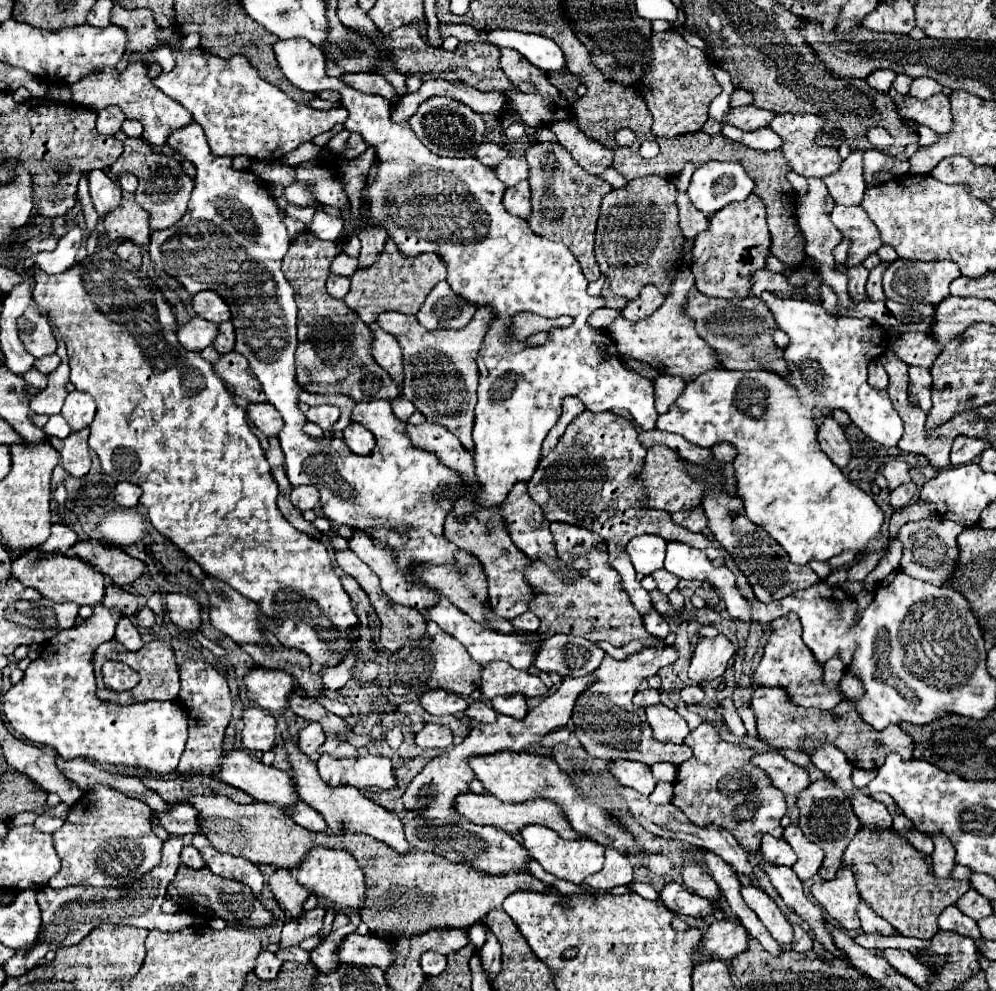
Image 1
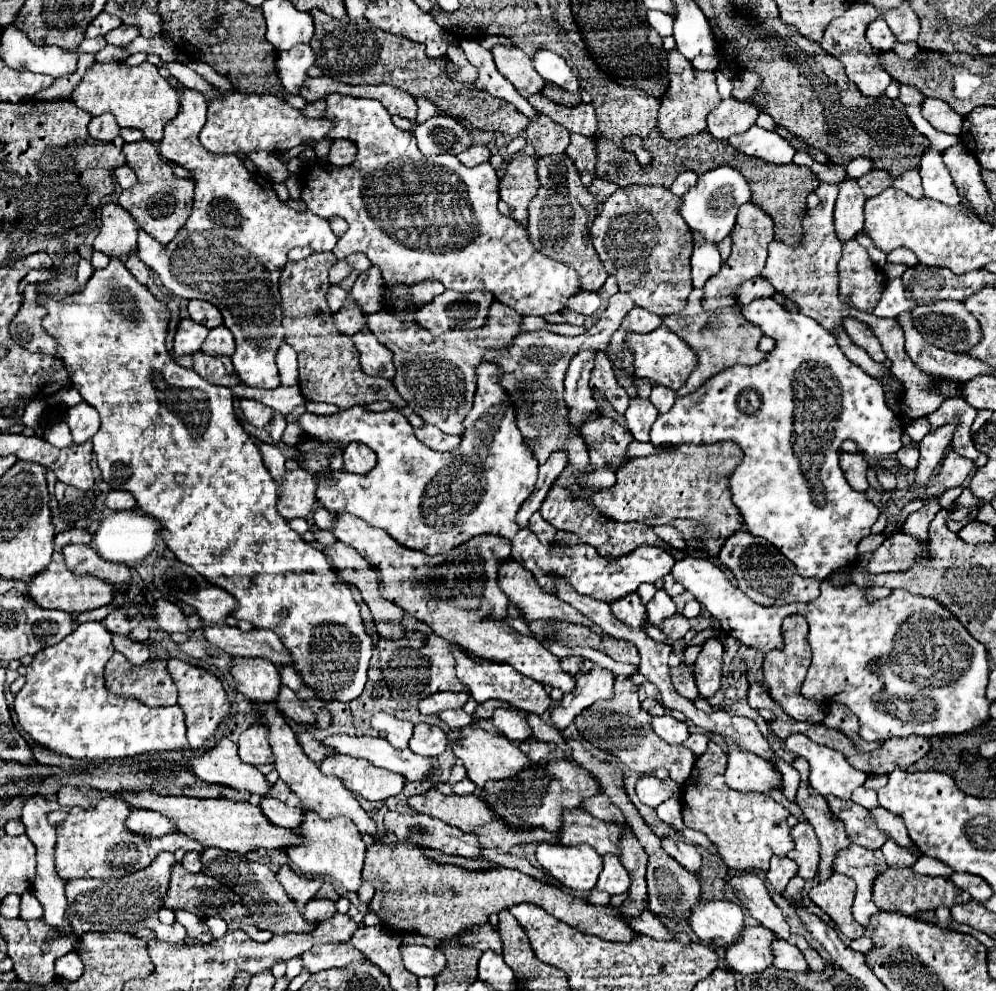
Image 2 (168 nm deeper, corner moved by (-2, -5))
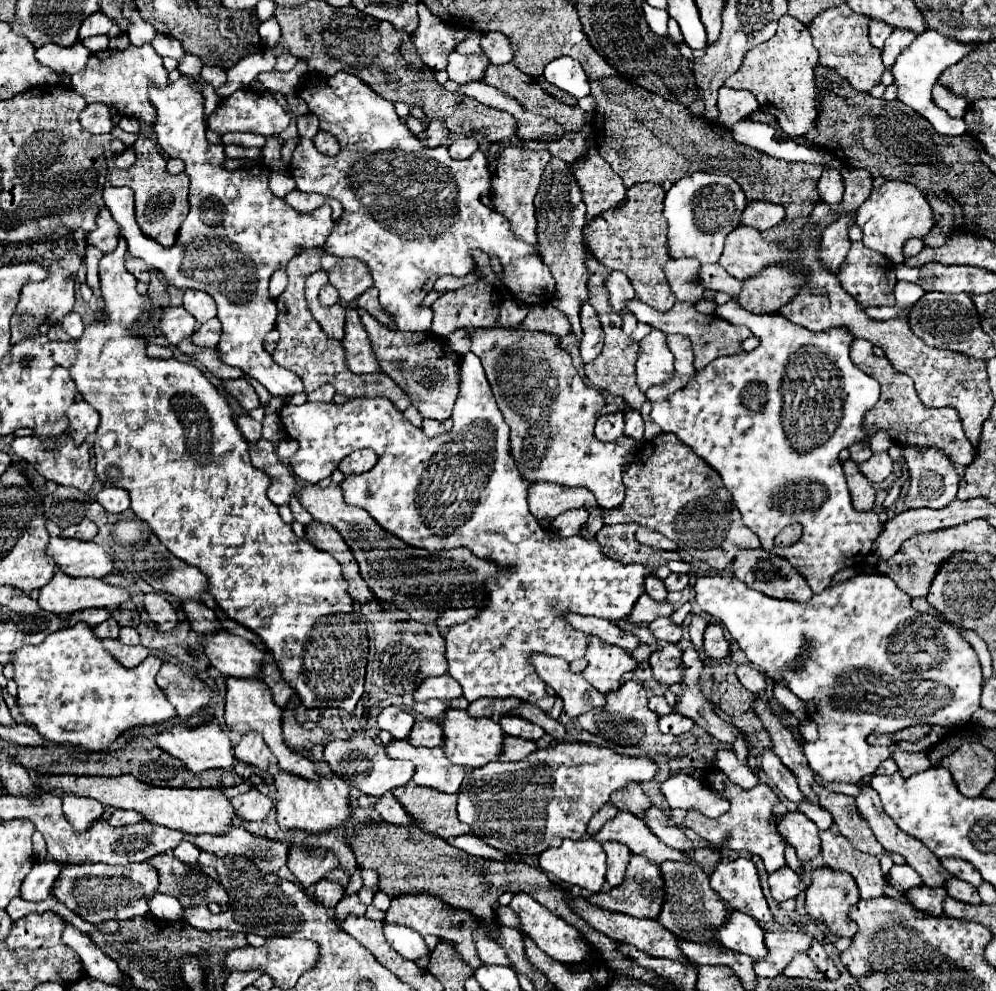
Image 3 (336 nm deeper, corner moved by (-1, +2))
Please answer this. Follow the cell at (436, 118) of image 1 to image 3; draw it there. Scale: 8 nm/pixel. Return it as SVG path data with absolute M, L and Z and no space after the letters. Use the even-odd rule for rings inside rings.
M433 120L433 122L427 124L427 128L425 128L425 138L423 138L423 144L425 144L425 146L435 148L435 146L445 146L445 144L449 144L449 142L451 142L451 132L447 130L445 122Z

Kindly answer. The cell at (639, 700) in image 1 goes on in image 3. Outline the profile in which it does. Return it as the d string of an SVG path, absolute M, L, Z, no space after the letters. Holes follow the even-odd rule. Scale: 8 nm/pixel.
M653 696L653 698L649 698L649 708L651 708L655 714L659 714L659 716L669 714L669 712L673 710L673 708L667 704L667 700L661 698L661 696Z

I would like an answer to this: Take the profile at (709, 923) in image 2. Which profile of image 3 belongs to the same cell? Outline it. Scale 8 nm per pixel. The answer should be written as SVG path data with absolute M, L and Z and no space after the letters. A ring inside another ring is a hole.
M731 910L727 920L715 928L715 938L725 948L743 952L751 958L763 958L767 954L763 944L763 928L757 920L737 910Z

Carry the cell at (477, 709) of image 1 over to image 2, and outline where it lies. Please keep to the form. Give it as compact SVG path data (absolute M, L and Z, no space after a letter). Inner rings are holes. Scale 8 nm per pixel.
M462 709L460 711L444 711L444 713L438 713L438 717L448 725L448 727L466 727L470 723L470 715L464 713Z

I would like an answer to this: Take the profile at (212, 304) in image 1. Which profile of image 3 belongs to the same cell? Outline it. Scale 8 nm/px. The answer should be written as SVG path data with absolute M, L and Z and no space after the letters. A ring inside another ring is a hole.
M185 290L185 296L183 296L183 308L199 322L209 322L211 318L217 316L217 310L215 310L215 302L209 294L205 292L197 292L197 290Z

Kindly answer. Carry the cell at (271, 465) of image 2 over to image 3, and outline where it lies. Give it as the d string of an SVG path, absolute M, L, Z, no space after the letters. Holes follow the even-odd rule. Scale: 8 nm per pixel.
M239 416L239 418L237 418L237 426L239 426L241 434L243 434L249 442L261 440L261 424L255 422L251 416Z

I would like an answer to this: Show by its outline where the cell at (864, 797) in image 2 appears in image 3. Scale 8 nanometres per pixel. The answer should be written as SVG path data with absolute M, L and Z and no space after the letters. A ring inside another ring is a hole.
M821 782L821 784L831 792L841 792L841 794L847 794L847 796L857 796L861 792L859 784L827 784L827 782Z

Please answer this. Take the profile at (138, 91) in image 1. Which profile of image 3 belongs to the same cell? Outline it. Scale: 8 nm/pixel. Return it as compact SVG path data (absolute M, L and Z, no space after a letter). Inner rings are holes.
M151 44L145 46L131 46L123 52L119 50L103 50L95 52L89 58L89 66L77 74L71 76L71 88L85 98L87 104L101 102L109 106L111 110L117 110L121 116L129 116L147 124L153 124L153 118L157 118L157 110L153 110L153 104L149 102L149 86L157 86L163 90L163 86L169 84L169 72L165 70L161 56L153 50Z

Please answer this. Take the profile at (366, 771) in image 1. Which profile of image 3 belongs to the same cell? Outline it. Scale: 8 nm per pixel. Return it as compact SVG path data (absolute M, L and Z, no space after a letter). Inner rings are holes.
M355 736L351 740L333 740L333 742L325 744L323 754L325 754L325 762L329 764L333 774L337 774L345 782L349 782L349 786L355 786L357 790L361 790L367 796L383 796L387 790L405 786L415 772L411 762L393 760L393 758L385 756L383 744L373 738L367 738L367 736Z

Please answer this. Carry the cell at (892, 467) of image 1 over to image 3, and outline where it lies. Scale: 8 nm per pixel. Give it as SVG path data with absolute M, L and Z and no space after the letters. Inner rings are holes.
M873 454L867 462L859 466L859 470L867 476L869 482L883 482L893 472L893 460L889 454Z

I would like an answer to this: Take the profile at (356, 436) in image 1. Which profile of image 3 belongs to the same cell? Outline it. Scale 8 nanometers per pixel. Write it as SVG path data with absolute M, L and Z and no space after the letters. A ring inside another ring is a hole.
M355 450L347 458L343 458L339 470L343 474L361 474L371 470L373 464L377 464L377 454L373 450Z

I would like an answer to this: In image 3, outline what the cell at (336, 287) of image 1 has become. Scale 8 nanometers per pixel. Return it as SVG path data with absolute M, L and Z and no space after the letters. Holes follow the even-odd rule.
M325 284L319 292L319 302L325 304L325 306L331 306L331 304L337 304L339 302L339 294L337 290L331 286L331 284Z

